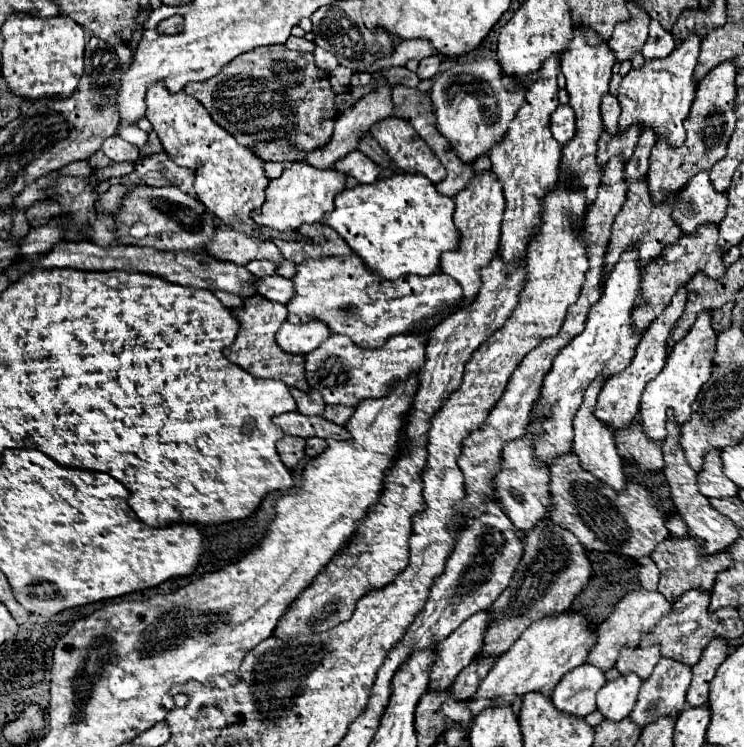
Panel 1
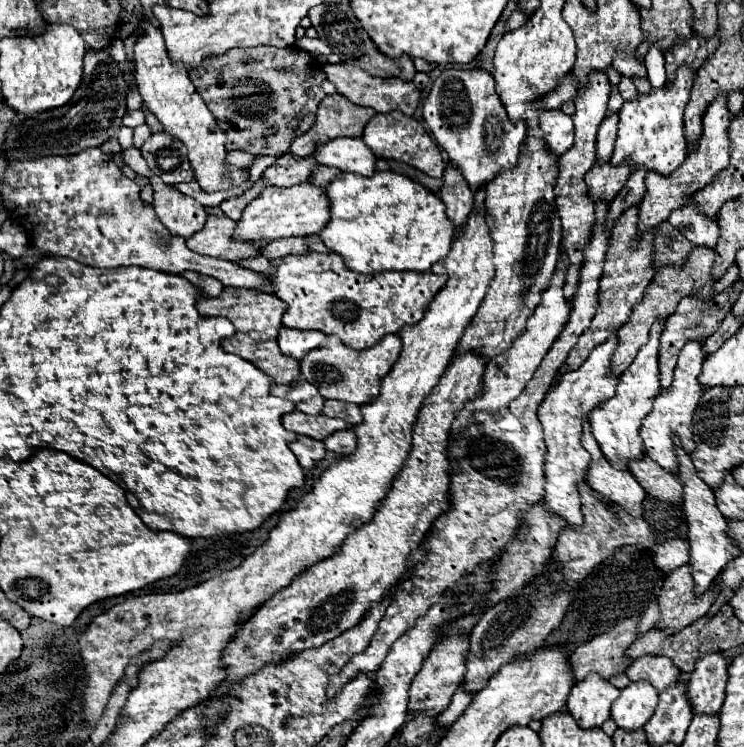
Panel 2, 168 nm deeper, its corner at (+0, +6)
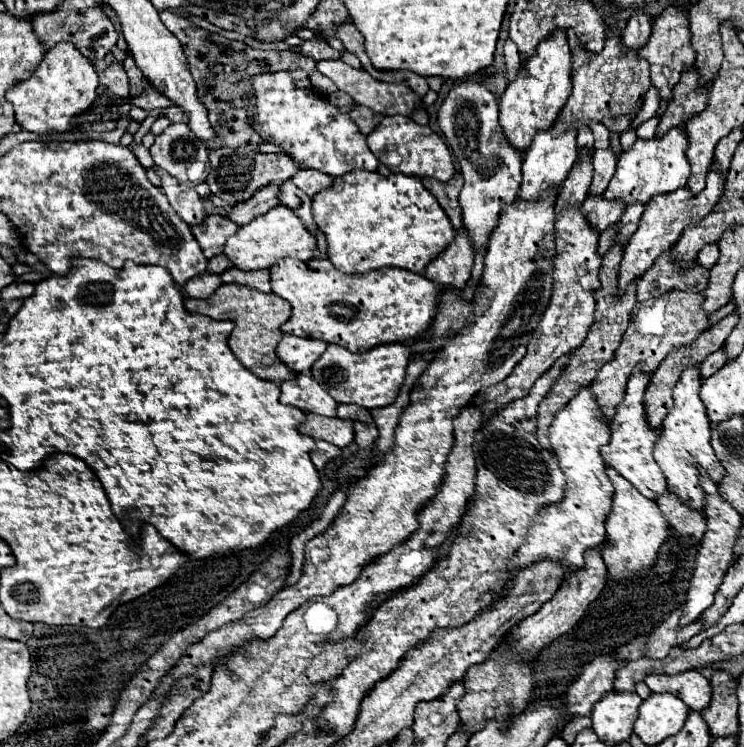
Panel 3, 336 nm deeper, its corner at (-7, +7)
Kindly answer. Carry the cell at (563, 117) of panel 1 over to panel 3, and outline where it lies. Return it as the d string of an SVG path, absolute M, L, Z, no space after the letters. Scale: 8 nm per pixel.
M554 127L550 129L540 129L534 135L532 145L526 151L524 157L524 165L522 165L522 185L520 185L520 199L536 199L544 189L548 187L560 187L560 183L564 181L564 177L568 175L568 171L572 169L572 165L576 163L578 157L578 147L576 147L576 131L564 129L562 133L556 133Z

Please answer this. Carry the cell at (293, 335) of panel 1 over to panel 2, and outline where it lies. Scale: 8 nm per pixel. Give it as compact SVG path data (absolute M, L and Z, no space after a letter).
M281 328L279 330L279 348L285 356L291 356L295 360L301 360L309 350L317 348L323 342L325 334L319 330L291 330L291 328Z

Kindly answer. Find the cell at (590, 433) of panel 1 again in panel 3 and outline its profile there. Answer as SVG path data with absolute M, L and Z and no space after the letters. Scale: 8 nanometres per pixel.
M612 467L606 469L606 475L614 485L614 497L612 509L606 517L606 533L610 537L610 545L602 551L602 559L608 567L610 577L630 577L632 573L640 573L654 565L658 549L668 535L668 521L664 519L656 501L640 495L640 491Z

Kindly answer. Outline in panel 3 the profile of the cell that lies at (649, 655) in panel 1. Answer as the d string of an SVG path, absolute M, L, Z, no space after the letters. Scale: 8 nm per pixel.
M684 671L676 675L646 675L644 683L654 693L672 693L680 697L694 711L702 711L710 703L710 683L698 671Z

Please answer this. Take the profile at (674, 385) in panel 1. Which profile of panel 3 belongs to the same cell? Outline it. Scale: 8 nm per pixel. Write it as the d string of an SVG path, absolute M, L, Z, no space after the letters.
M688 367L682 371L680 381L674 387L674 407L664 417L660 439L654 443L654 459L660 465L660 469L666 475L668 487L690 507L704 509L704 493L698 483L698 467L704 467L706 473L714 483L724 477L724 467L714 455L714 449L710 447L710 421L706 415L706 407L700 399L700 367Z

